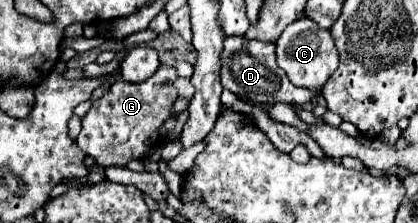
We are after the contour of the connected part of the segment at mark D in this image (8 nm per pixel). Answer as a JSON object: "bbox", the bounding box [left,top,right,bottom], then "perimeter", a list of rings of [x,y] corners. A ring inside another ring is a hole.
{"bbox":[221,35,319,103],"perimeter":[[[243,35],[225,37],[221,51],[221,85],[235,93],[239,99],[249,99],[257,103],[309,103],[319,91],[307,91],[303,87],[293,87],[285,71],[281,71],[275,63],[275,45],[249,41]]]}

